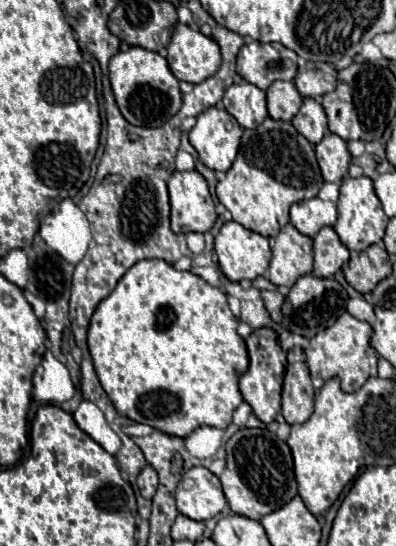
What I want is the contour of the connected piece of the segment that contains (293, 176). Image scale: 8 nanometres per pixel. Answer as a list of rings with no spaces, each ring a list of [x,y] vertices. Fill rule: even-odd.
[[[268,117],[256,129],[244,131],[242,145],[230,171],[216,185],[216,197],[232,213],[232,219],[244,225],[244,229],[264,237],[276,237],[276,233],[290,221],[290,205],[316,197],[320,187],[322,173],[312,143],[308,143],[292,123]]]

